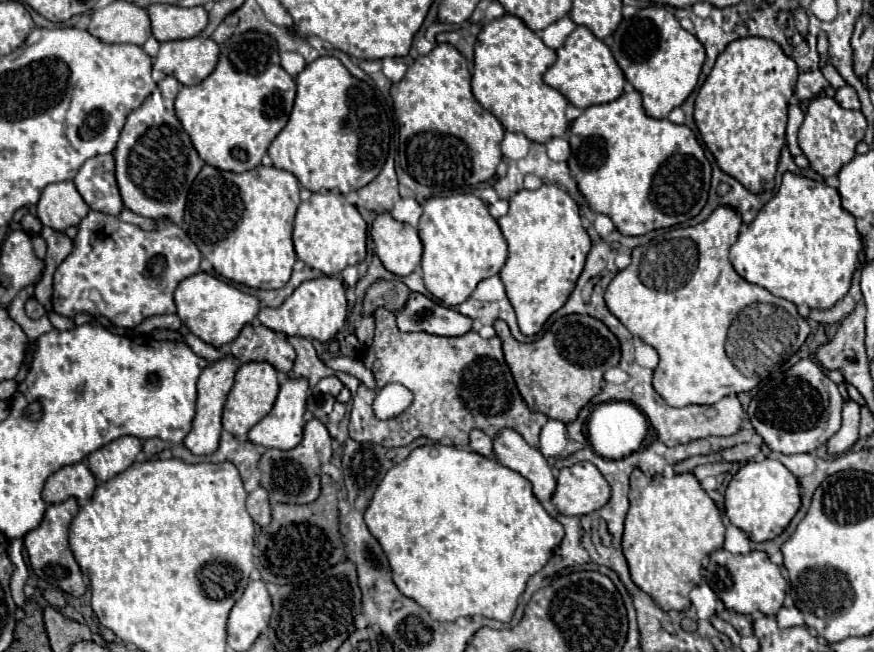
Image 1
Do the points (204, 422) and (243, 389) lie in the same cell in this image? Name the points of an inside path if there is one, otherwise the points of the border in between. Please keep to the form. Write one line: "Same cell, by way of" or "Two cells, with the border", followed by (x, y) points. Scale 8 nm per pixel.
Two cells, with the border (222, 430), (223, 409), (225, 403), (227, 402), (229, 391), (231, 391), (231, 387), (233, 387), (234, 385), (235, 373), (237, 372), (239, 364)

